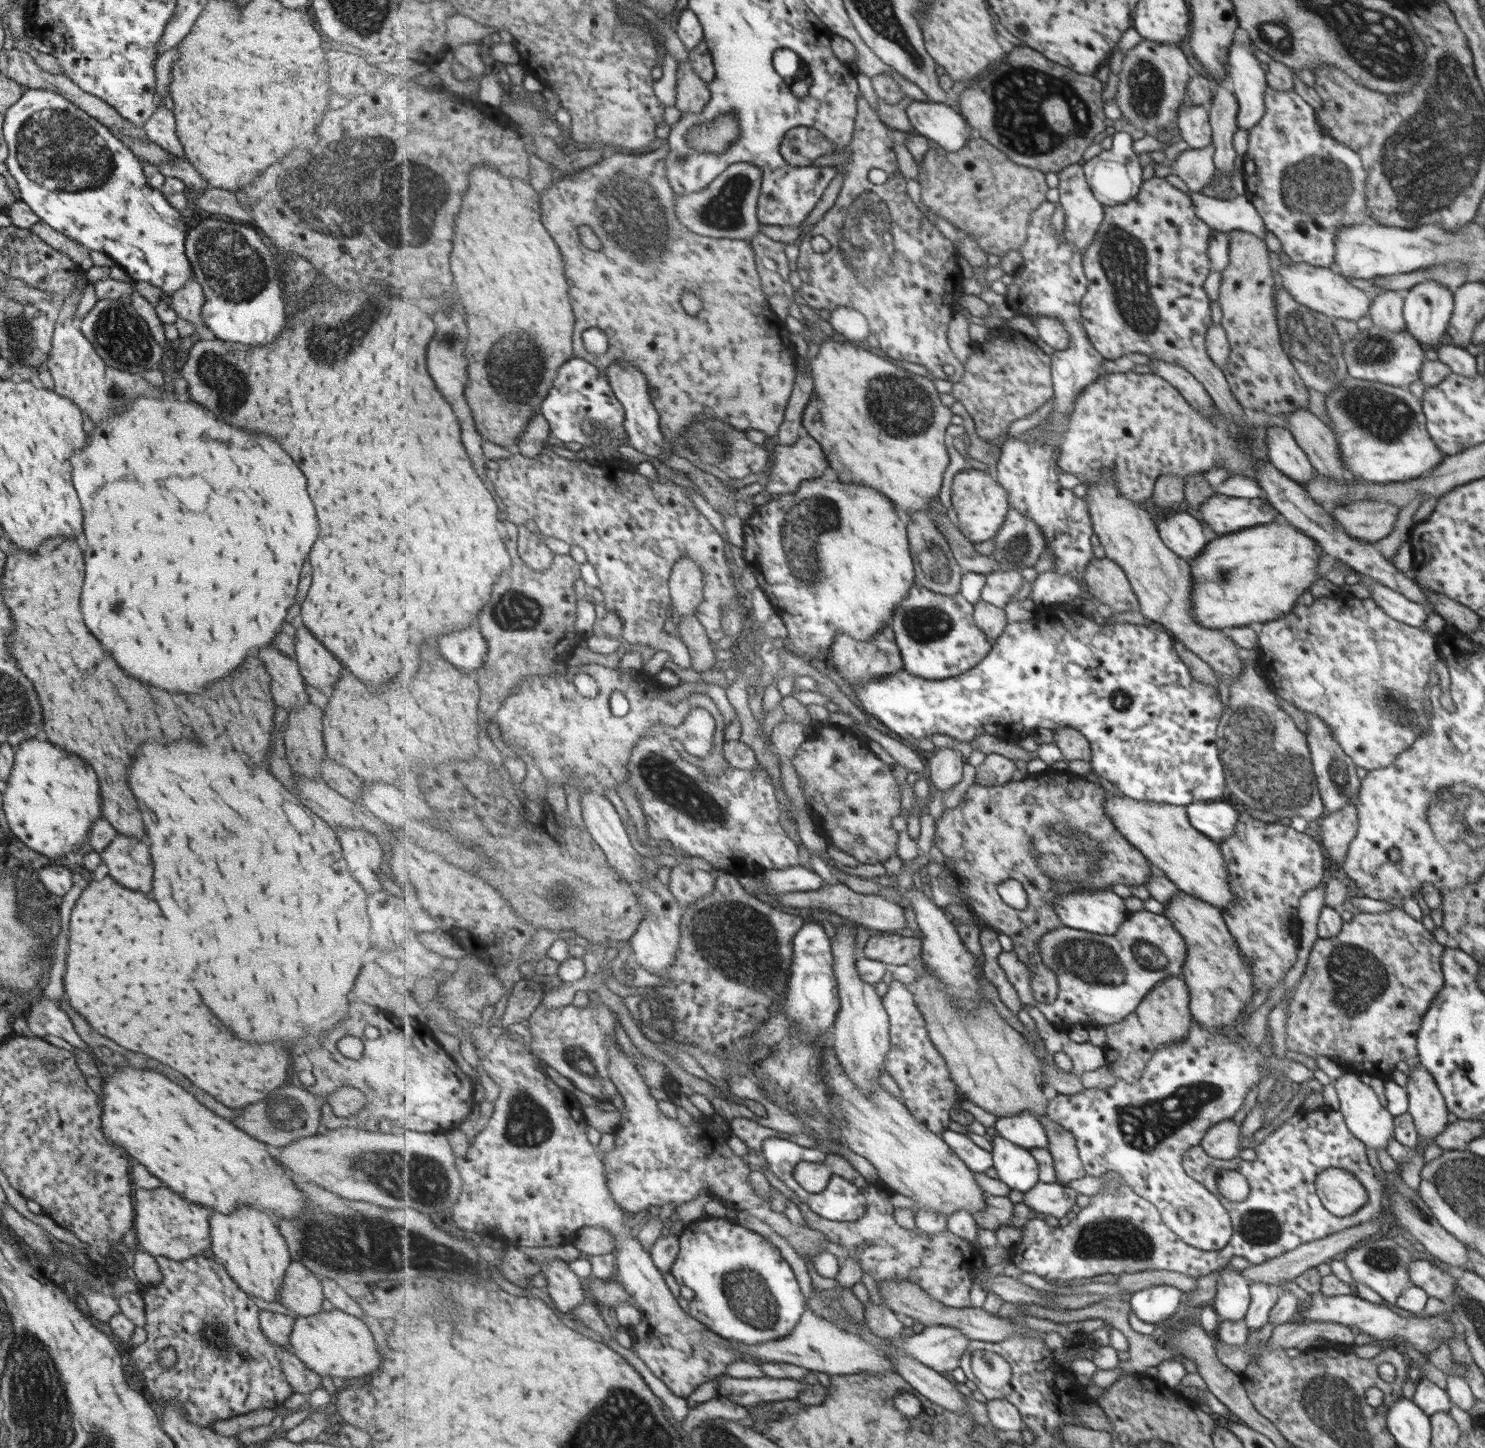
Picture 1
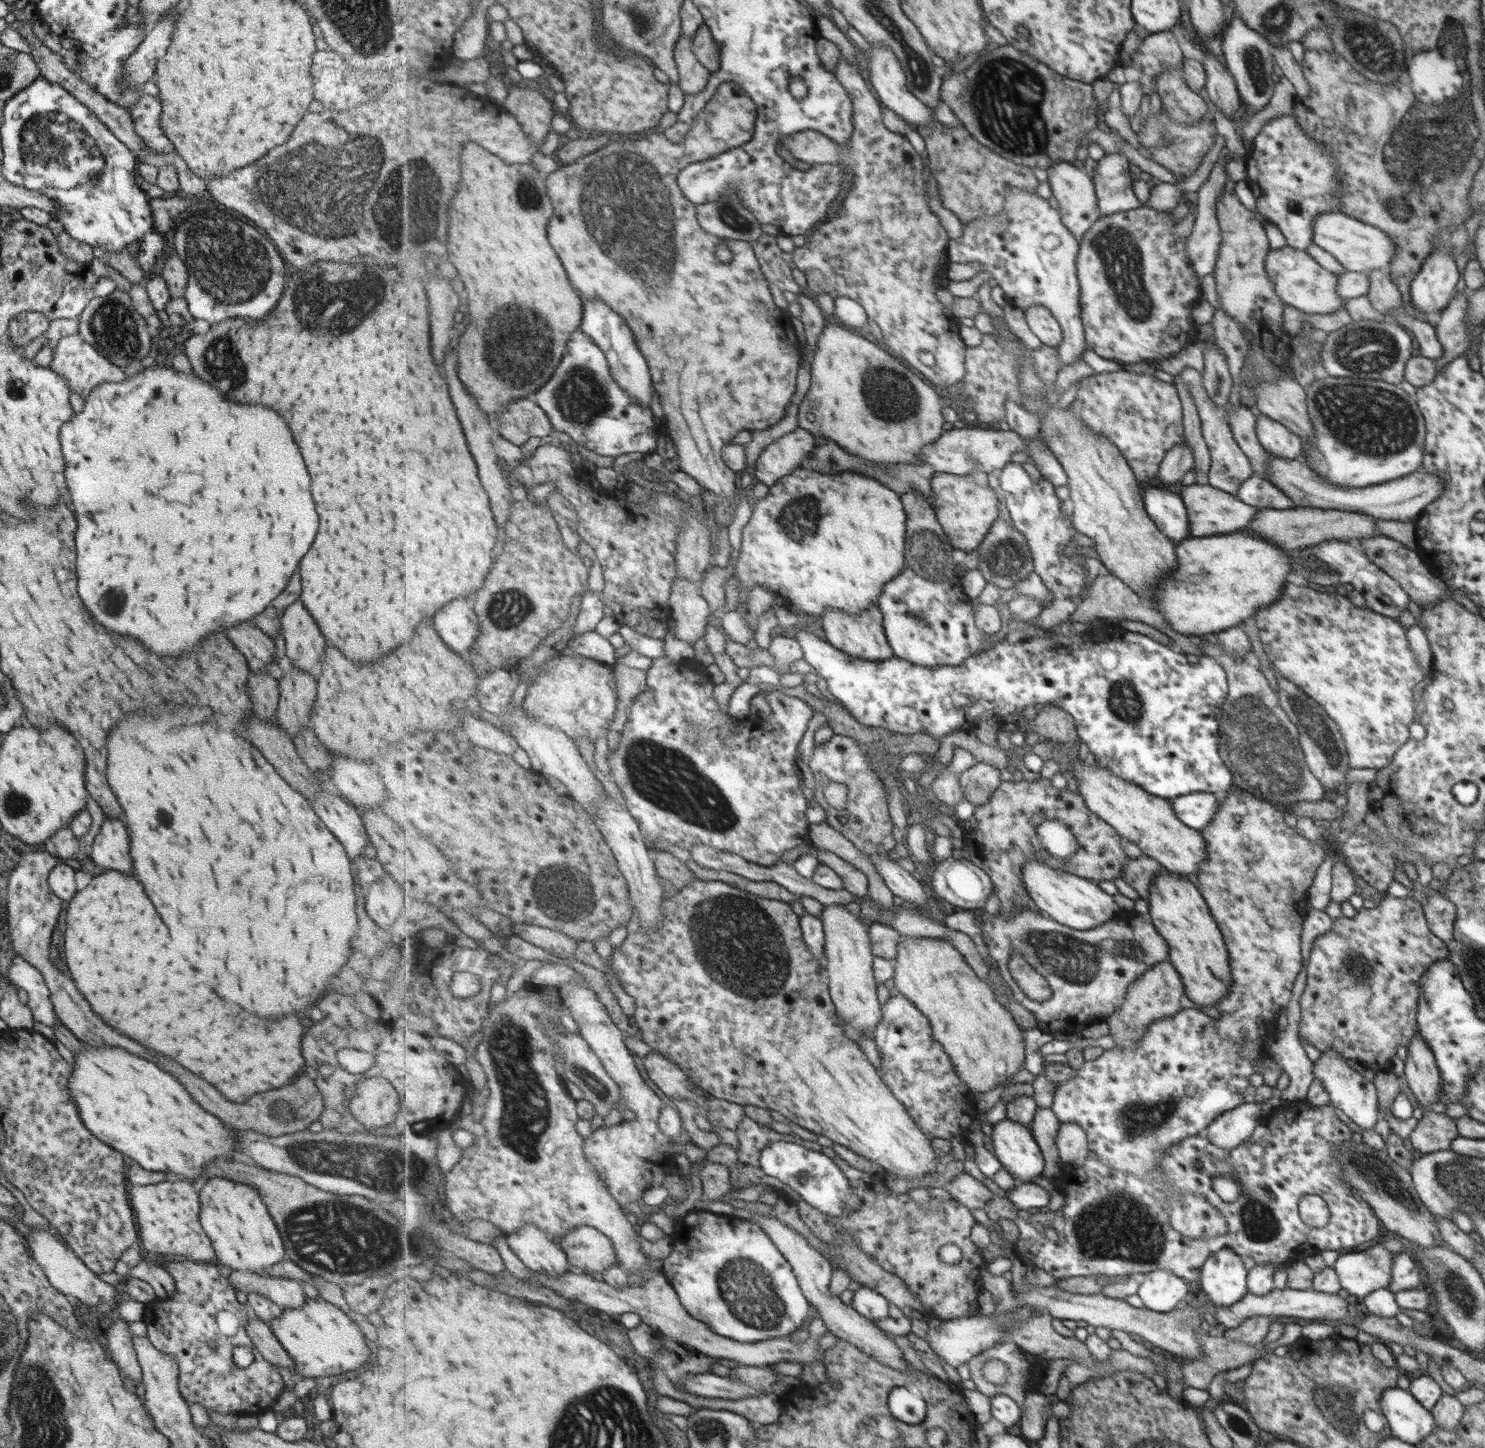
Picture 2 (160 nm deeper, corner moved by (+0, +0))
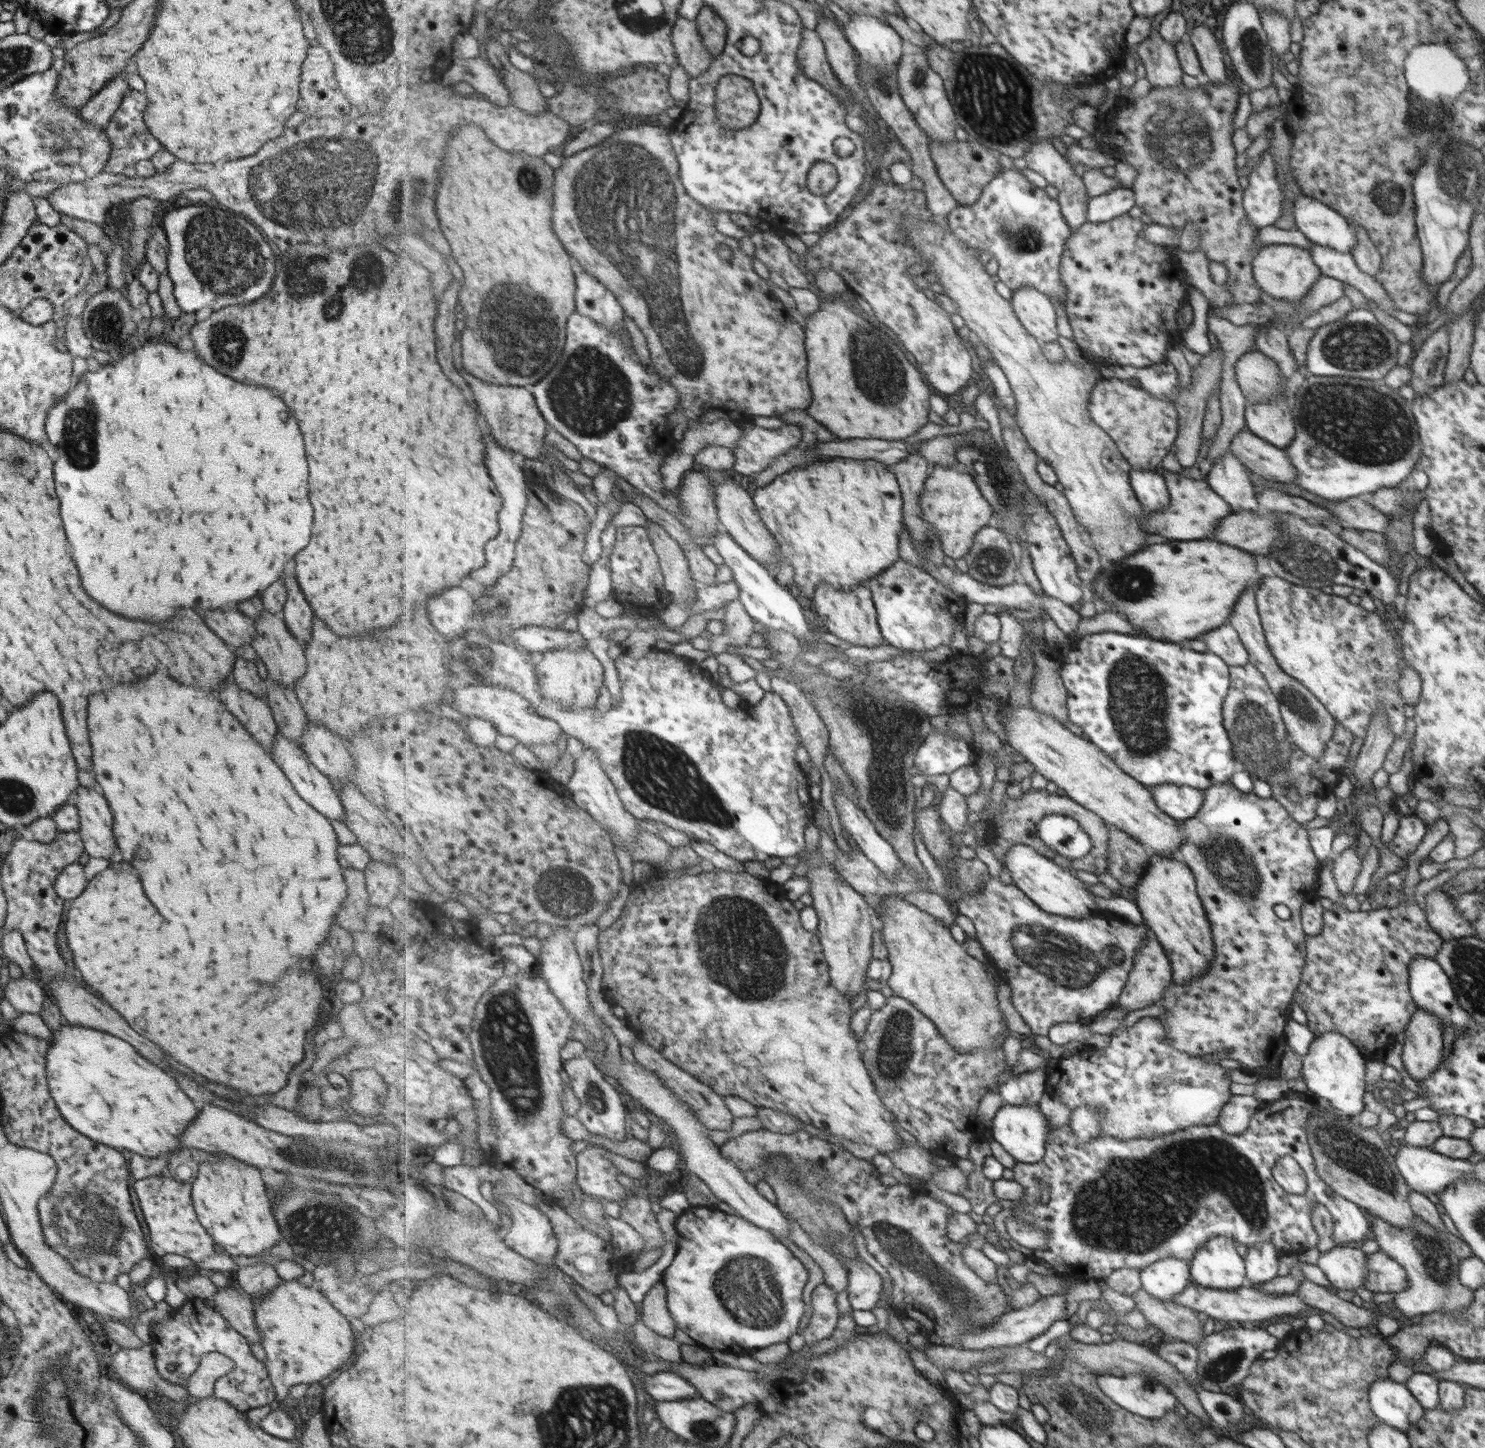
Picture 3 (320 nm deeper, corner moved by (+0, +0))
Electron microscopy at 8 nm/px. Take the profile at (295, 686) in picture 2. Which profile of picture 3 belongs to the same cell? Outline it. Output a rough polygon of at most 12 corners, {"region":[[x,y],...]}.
{"region":[[263,610],[250,646],[267,678],[295,690],[303,646],[279,615]]}

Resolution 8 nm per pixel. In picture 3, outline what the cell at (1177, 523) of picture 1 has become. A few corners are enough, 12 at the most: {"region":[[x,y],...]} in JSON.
{"region":[[1135,470],[1132,490],[1145,513],[1169,506],[1166,483],[1157,470]]}

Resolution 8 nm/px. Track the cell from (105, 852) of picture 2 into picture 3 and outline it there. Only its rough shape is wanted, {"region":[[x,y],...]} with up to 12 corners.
{"region":[[77,785],[78,833],[89,857],[117,847],[103,795]]}

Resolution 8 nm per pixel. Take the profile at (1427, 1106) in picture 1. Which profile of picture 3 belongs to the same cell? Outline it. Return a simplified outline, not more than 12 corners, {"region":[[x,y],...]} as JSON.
{"region":[[1417,1007],[1400,1055],[1416,1082],[1440,1068],[1440,1019]]}

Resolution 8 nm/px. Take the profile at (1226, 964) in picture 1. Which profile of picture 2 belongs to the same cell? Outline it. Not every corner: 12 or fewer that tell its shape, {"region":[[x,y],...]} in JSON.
{"region":[[1154,876],[1148,914],[1189,1005],[1232,992],[1226,943],[1193,881]]}

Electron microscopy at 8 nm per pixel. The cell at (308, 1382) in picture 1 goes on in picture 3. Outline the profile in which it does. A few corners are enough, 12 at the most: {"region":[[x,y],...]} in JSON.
{"region":[[225,1286],[209,1298],[250,1344],[260,1344],[252,1299]]}

